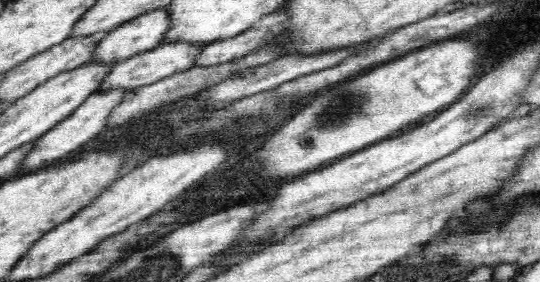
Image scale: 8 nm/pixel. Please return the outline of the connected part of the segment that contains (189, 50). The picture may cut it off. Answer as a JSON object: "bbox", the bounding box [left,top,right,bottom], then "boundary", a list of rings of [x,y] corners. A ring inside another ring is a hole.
{"bbox":[98,41,205,92],"boundary":[[[162,41],[151,51],[141,52],[112,66],[110,72],[106,74],[104,82],[100,84],[98,92],[108,92],[108,90],[115,88],[134,90],[154,84],[159,80],[172,76],[172,74],[190,70],[196,64],[196,60],[200,58],[205,45],[204,43],[188,43],[186,41]]]}

